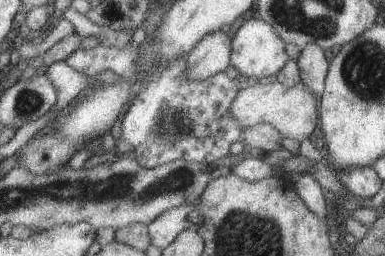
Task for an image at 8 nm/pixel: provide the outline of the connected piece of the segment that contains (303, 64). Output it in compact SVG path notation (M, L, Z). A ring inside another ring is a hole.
M304 45L296 58L296 64L300 73L301 83L311 93L314 93L319 103L324 90L326 71L328 70L325 53L318 45Z

